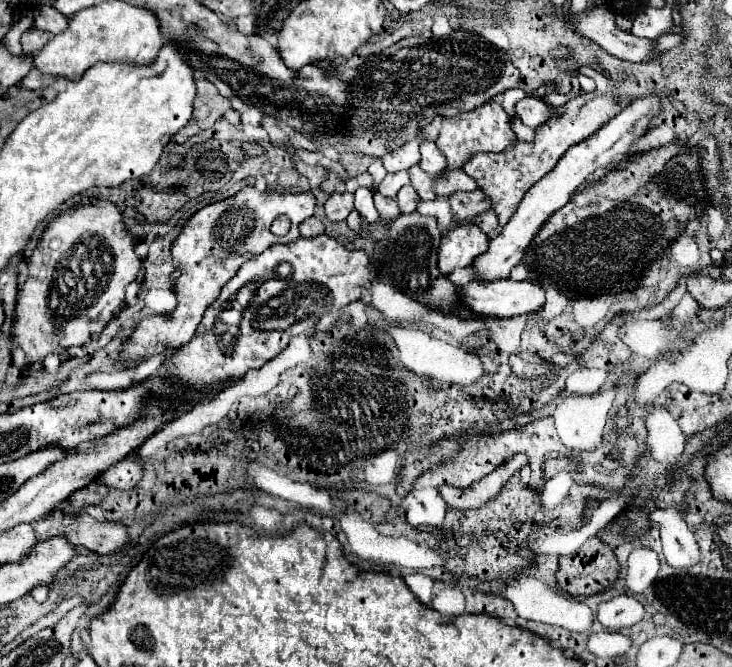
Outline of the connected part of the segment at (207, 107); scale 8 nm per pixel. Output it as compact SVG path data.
M197 78L197 100L193 104L193 116L187 126L173 136L173 142L185 142L189 136L213 126L227 108L231 108L231 102L219 94L215 84L205 78Z

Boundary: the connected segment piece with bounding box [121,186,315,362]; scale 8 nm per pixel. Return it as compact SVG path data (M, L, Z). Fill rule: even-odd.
M245 186L235 196L209 204L195 212L181 234L173 240L171 254L181 270L181 276L175 282L177 306L173 312L163 316L147 316L139 322L133 334L121 346L121 360L141 360L155 356L157 348L163 346L167 354L179 350L189 342L201 322L205 308L217 300L221 288L237 274L243 262L253 260L273 244L289 244L299 238L299 224L313 216L315 196L313 192L283 192L265 188L259 192L257 186ZM285 214L291 220L291 230L287 236L275 236L269 228L271 222Z

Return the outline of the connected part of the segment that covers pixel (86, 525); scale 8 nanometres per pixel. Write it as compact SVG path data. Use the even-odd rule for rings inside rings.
M55 510L51 518L41 518L35 524L37 536L43 540L45 534L65 534L75 546L85 546L89 550L97 550L103 556L113 556L129 546L127 526L117 522L97 522L87 512L79 512L75 516L61 514Z

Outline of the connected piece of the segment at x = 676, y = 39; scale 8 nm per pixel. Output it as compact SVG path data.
M681 33L666 34L656 39L654 50L662 52L678 46L685 40Z

